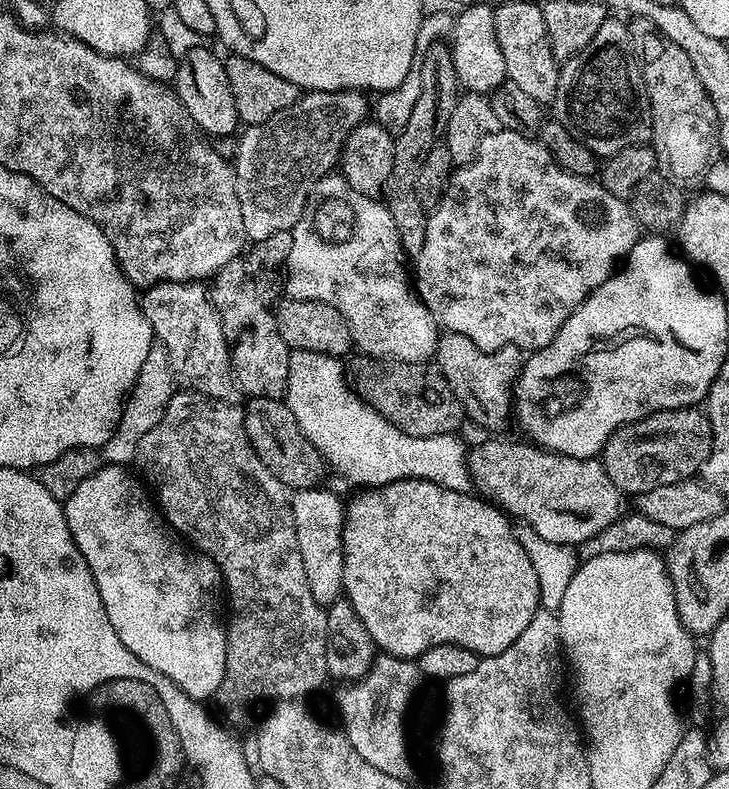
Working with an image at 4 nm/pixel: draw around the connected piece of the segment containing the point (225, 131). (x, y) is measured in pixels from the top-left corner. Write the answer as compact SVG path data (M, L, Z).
M208 46L194 48L179 57L174 91L184 105L184 111L188 113L189 121L205 137L228 136L241 127L238 106L234 106L234 94L230 94L230 81L226 78L224 60L216 57Z

